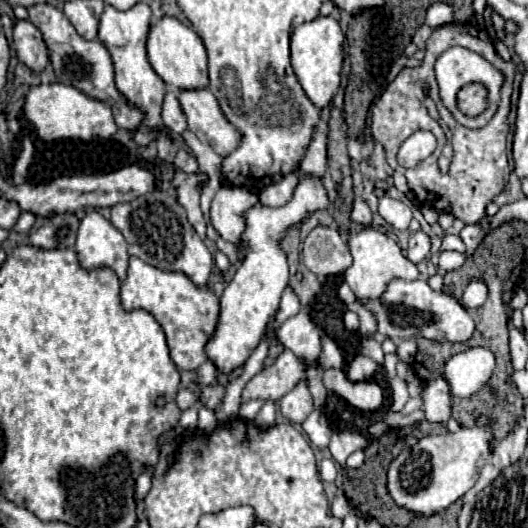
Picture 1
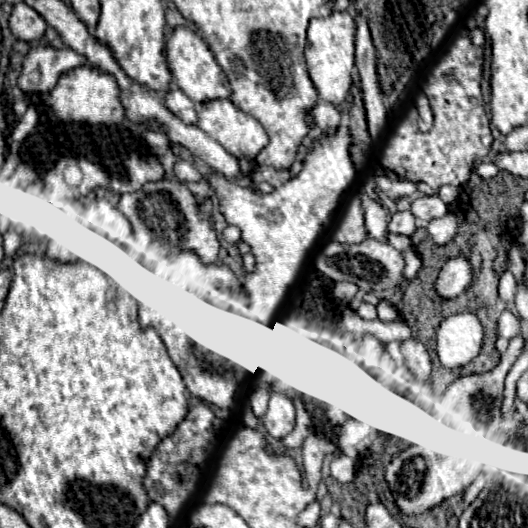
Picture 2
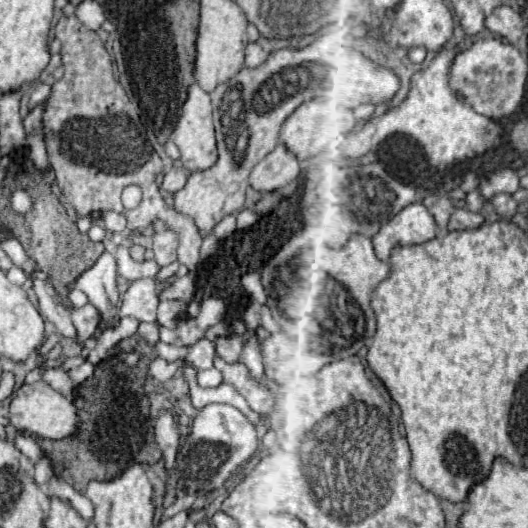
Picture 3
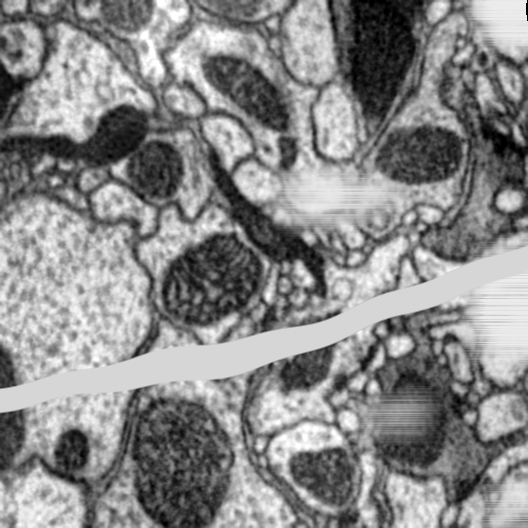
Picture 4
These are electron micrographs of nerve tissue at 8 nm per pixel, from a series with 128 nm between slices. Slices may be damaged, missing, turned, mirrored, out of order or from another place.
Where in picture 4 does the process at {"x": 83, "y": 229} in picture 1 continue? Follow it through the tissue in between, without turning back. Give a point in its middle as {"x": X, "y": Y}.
{"x": 116, "y": 201}

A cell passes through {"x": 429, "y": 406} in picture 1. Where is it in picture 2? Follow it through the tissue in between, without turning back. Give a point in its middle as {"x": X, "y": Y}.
{"x": 416, "y": 356}

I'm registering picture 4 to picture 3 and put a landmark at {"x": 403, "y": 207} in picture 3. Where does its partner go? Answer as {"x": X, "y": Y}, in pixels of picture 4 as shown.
{"x": 119, "y": 185}

